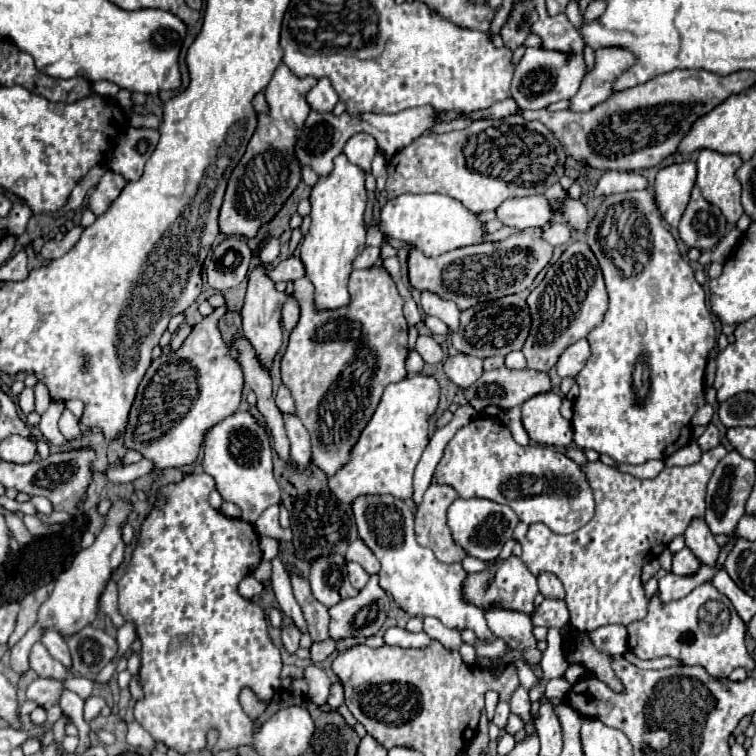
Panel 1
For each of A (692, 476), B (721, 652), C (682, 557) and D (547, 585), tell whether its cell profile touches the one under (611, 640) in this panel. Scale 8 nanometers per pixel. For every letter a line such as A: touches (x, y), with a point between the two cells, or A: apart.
A: touches (608, 625)
B: touches (627, 638)
C: apart
D: apart

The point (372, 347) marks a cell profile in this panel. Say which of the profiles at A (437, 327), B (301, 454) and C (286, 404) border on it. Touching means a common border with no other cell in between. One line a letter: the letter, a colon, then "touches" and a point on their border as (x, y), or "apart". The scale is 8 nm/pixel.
A: apart
B: touches (307, 433)
C: touches (291, 395)

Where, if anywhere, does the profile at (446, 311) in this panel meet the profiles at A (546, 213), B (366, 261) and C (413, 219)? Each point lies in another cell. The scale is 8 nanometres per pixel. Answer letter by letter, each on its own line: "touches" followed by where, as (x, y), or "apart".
A: apart
B: apart
C: apart

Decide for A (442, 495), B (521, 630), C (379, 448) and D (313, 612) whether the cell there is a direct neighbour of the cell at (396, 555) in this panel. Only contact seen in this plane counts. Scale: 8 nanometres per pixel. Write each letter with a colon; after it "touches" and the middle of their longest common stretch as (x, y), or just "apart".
A: touches (428, 547)
B: touches (488, 625)
C: touches (379, 494)
D: apart

